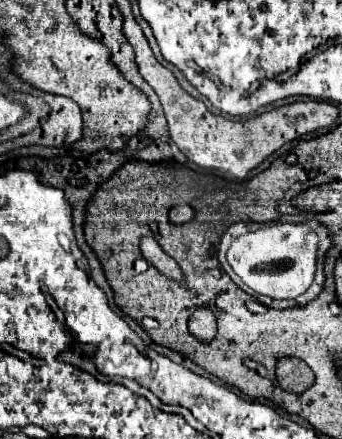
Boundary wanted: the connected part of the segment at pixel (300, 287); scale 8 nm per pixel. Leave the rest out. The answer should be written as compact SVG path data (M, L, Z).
M281 222L235 238L227 250L227 262L253 292L287 300L301 296L313 284L317 270L317 248L319 238L307 224Z

